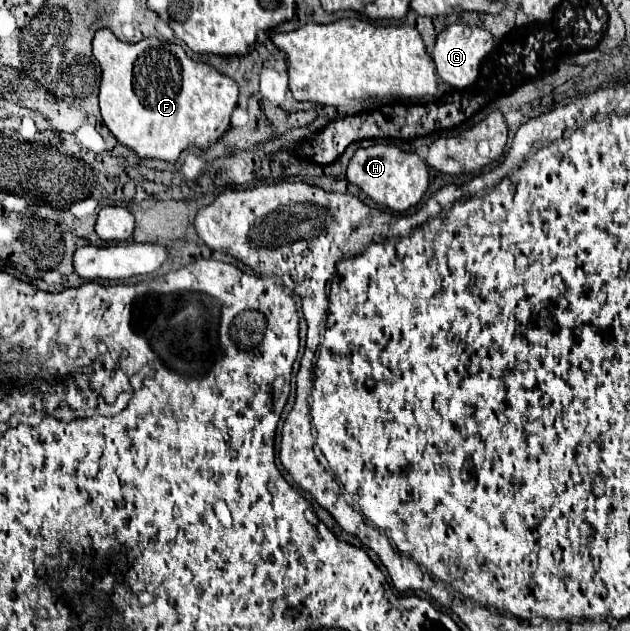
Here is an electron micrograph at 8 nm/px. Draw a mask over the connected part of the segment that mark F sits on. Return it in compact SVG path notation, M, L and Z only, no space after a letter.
M108 28L96 32L92 54L100 62L100 110L114 138L140 158L176 162L188 146L210 148L230 128L238 86L216 68L192 60L178 44L146 38L136 44L118 40Z

